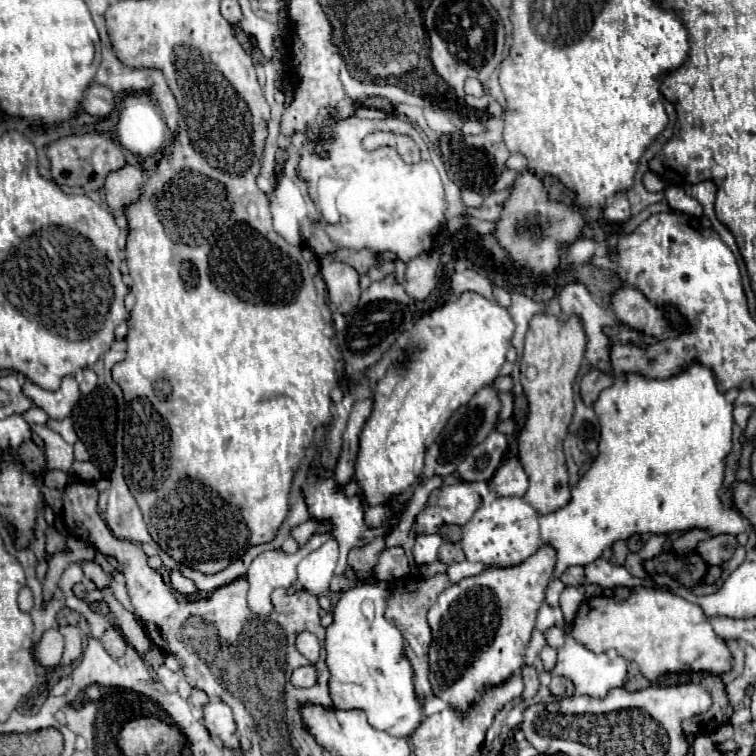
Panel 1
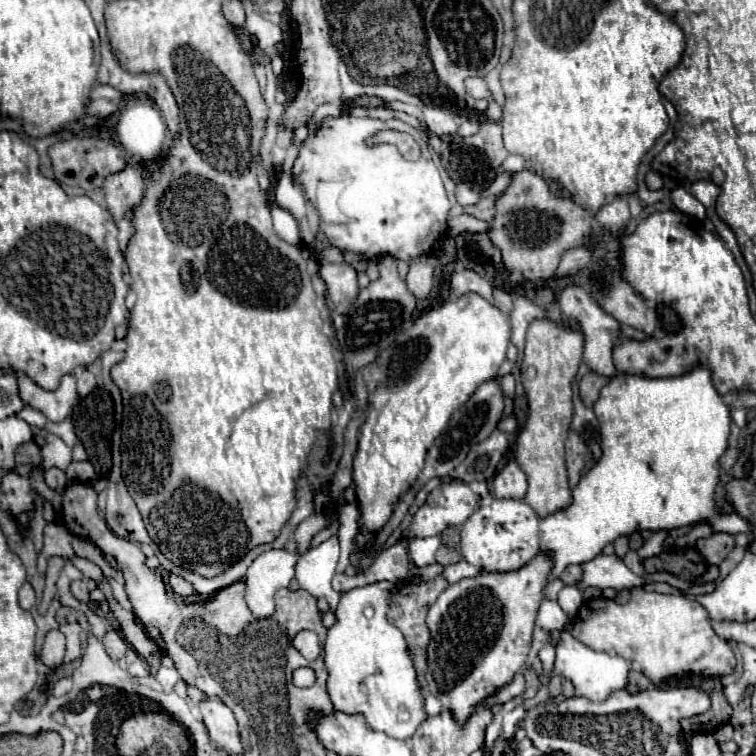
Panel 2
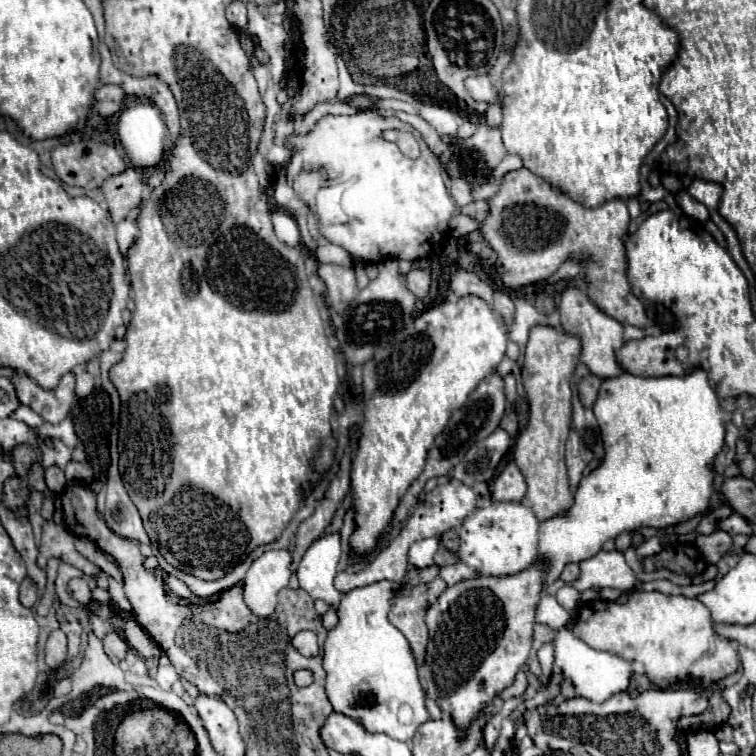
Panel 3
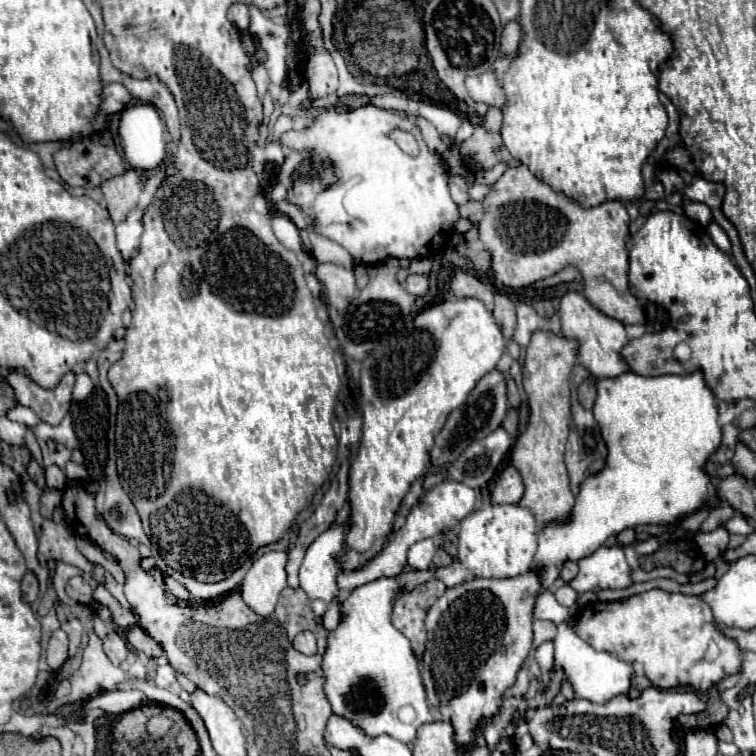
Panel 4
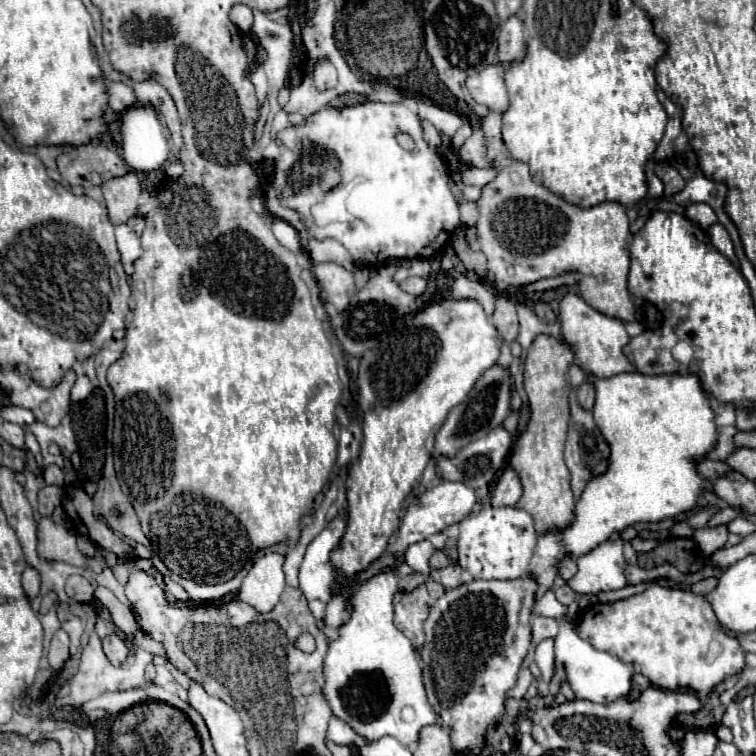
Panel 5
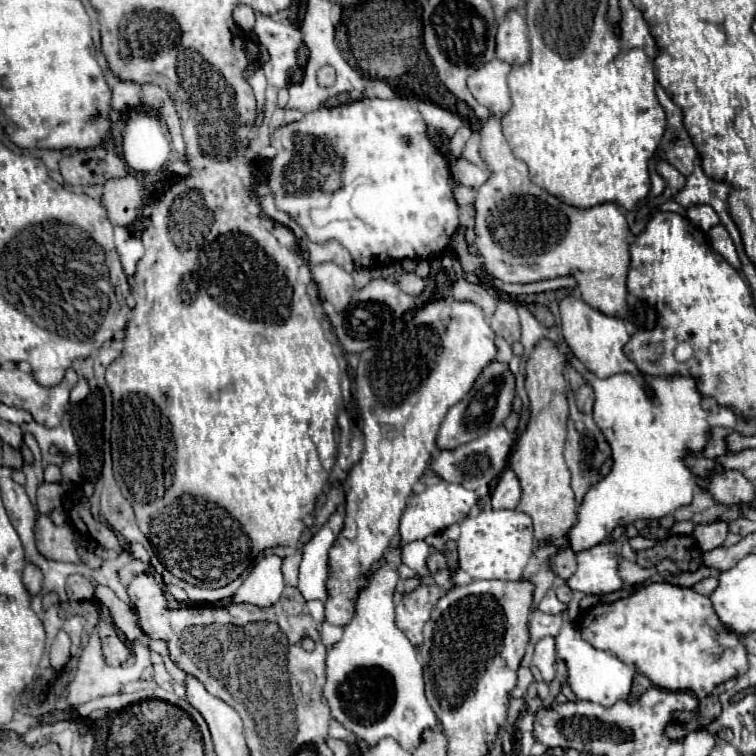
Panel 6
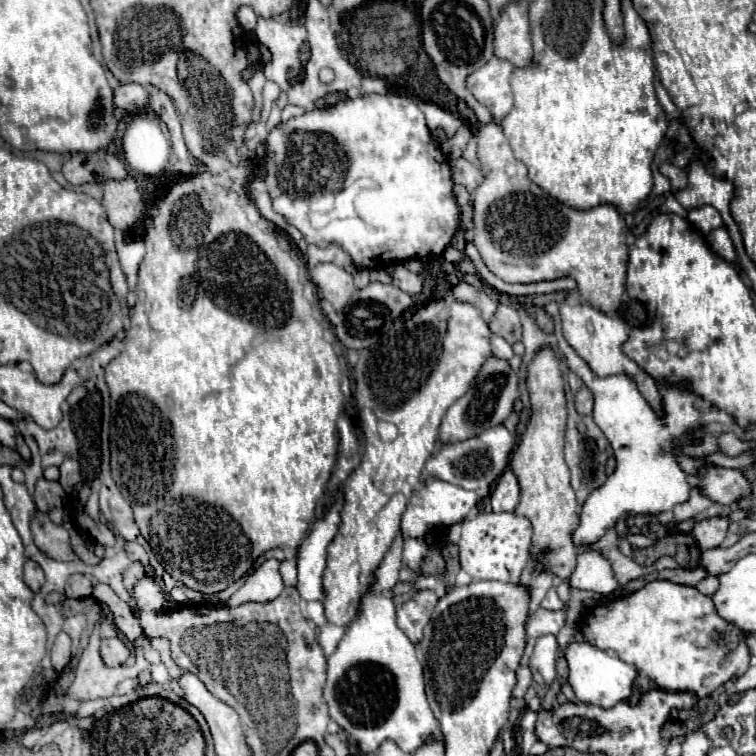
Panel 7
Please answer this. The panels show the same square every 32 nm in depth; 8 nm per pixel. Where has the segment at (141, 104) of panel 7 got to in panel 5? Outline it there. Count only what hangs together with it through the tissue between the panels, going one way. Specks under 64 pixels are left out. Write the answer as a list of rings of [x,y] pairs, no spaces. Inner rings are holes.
[[[114,82],[110,88],[108,88],[108,94],[110,94],[110,108],[114,112],[124,112],[132,106],[138,104],[138,98],[136,98],[136,92],[130,84],[124,84],[124,82]]]

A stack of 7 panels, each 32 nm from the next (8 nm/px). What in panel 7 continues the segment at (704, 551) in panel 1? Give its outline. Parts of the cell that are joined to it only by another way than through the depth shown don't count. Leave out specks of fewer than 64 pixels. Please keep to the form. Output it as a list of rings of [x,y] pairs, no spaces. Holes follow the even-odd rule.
[[[714,516],[702,522],[696,522],[692,528],[692,536],[696,538],[700,550],[710,550],[720,546],[720,542],[728,532],[728,524],[730,524],[728,516]]]

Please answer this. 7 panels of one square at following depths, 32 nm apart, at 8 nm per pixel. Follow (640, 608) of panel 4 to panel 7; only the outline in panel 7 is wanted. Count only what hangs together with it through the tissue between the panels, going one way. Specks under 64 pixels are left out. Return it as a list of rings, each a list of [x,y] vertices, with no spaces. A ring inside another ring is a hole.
[[[652,580],[640,590],[616,598],[608,604],[596,606],[588,616],[584,618],[582,626],[584,640],[592,642],[594,646],[602,650],[614,650],[626,664],[634,664],[638,672],[646,674],[654,684],[658,684],[664,690],[670,692],[694,692],[698,698],[710,696],[718,686],[728,682],[732,676],[740,676],[746,672],[750,654],[744,640],[744,632],[734,626],[732,622],[718,616],[716,606],[710,596],[700,594],[694,586],[674,584],[670,580]],[[712,632],[722,632],[724,640],[722,644],[712,642]]]

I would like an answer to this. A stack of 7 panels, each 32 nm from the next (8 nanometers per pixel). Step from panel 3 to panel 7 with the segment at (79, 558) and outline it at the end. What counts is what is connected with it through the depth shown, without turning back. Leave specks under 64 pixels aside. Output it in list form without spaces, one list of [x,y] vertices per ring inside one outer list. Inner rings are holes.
[[[36,510],[32,520],[30,520],[30,530],[34,544],[46,554],[56,560],[72,560],[76,558],[72,546],[70,546],[70,536],[68,530],[54,524],[46,512]]]

